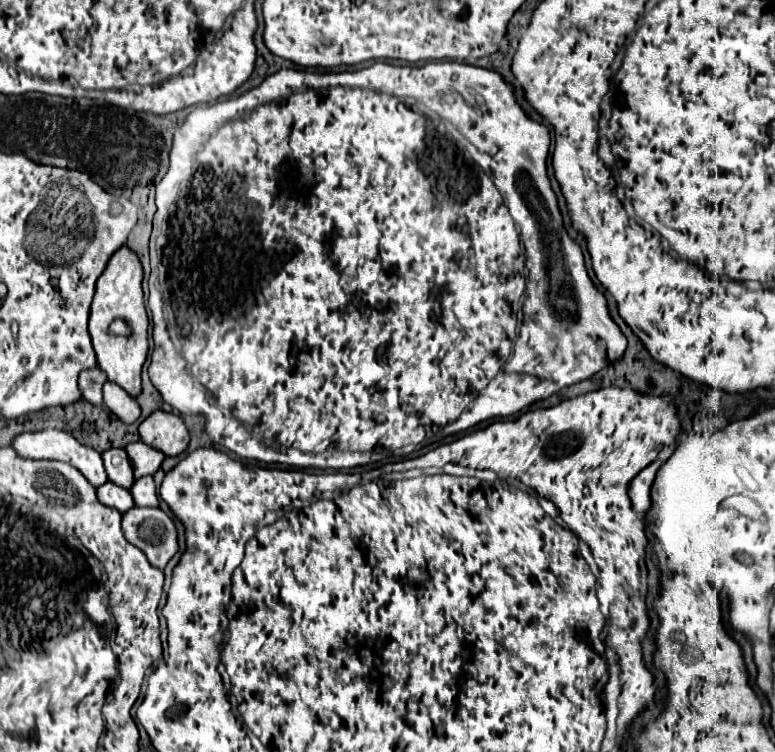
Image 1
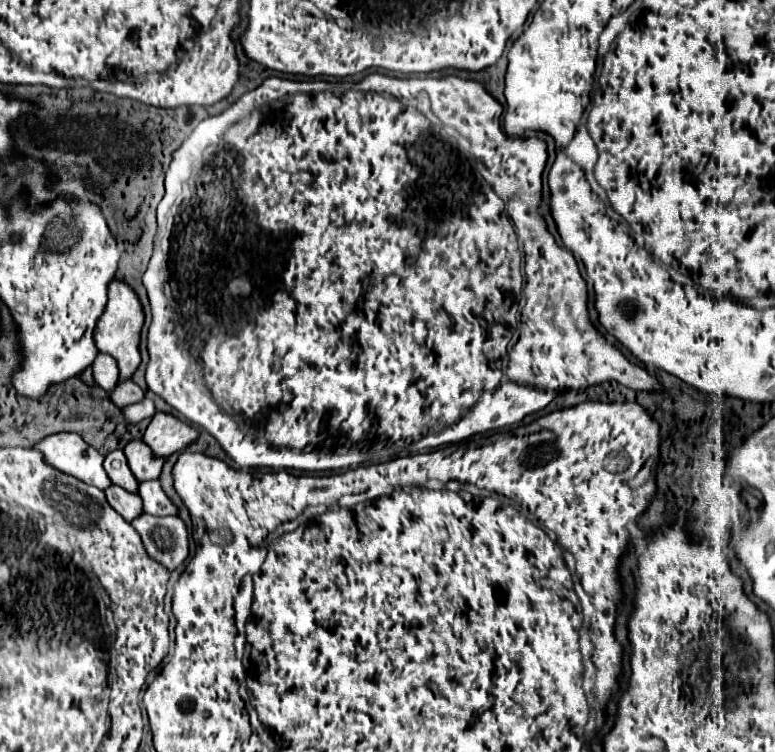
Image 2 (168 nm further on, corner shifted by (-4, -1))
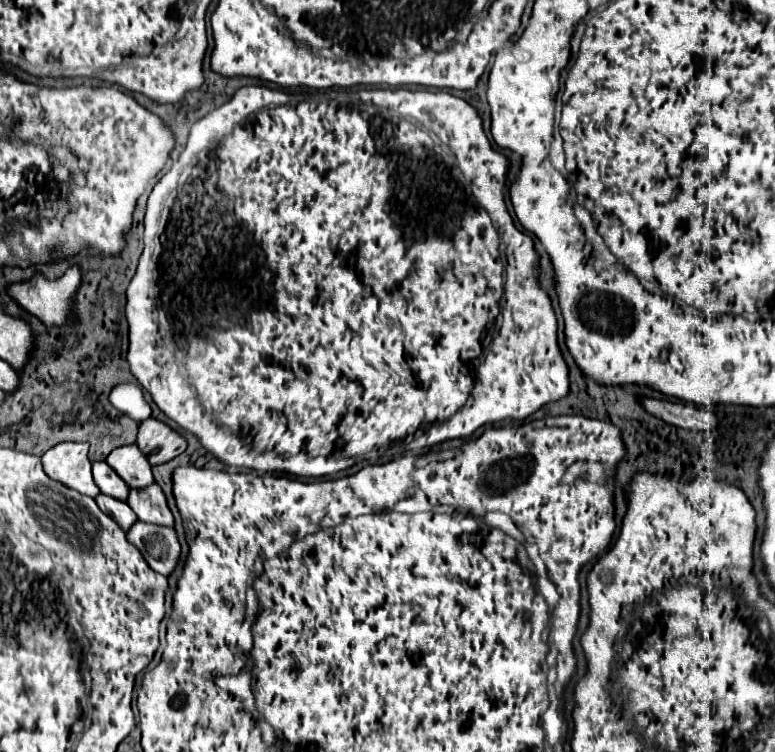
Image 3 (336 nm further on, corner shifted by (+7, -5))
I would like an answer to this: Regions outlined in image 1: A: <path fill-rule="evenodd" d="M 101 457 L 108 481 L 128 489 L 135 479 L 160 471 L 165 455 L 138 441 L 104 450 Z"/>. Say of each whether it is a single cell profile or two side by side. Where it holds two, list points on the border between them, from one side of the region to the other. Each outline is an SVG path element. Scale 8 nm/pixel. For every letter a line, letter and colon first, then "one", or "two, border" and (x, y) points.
A: two, border (124, 447), (123, 449), (126, 452), (132, 475), (135, 478)

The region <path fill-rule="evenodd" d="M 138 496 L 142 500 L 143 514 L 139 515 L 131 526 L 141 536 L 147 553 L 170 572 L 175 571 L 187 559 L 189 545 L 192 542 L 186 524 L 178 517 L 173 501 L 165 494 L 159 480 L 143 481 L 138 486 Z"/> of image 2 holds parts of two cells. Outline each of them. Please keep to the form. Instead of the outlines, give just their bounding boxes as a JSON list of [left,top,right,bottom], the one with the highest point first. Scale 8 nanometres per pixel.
[[138,480,178,516],[131,512,192,572]]

